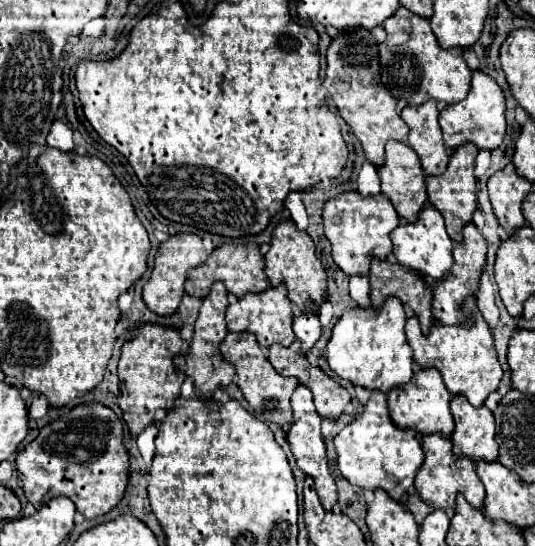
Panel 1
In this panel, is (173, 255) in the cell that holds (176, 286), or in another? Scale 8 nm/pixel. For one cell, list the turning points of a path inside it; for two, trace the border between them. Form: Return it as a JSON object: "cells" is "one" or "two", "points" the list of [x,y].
{"cells":"one","points":[[180,269]]}

